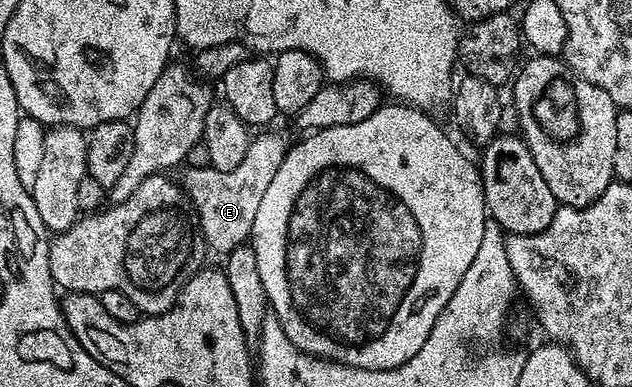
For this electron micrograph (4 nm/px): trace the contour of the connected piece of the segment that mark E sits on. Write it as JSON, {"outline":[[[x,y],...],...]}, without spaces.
{"outline":[[[263,131],[261,135],[256,134],[249,145],[249,151],[246,153],[245,158],[241,165],[231,170],[217,170],[215,167],[210,165],[202,165],[203,167],[191,167],[189,168],[183,175],[183,179],[181,178],[181,185],[184,191],[184,194],[191,200],[192,206],[197,218],[197,225],[203,240],[203,237],[206,243],[215,251],[221,253],[221,255],[228,255],[230,252],[235,250],[235,248],[239,246],[244,246],[248,239],[252,236],[251,231],[253,225],[256,223],[256,217],[258,212],[258,206],[261,205],[261,200],[265,197],[265,192],[269,189],[269,184],[273,181],[273,176],[277,173],[277,169],[281,167],[282,161],[284,161],[284,157],[287,155],[289,150],[289,143],[286,143],[284,137],[279,133],[265,133],[269,131]]]}

